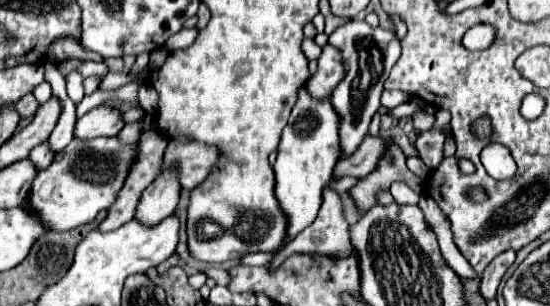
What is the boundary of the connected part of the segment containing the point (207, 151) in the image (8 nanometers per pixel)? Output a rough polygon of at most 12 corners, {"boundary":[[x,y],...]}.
{"boundary":[[169,142],[163,170],[179,166],[179,182],[193,190],[221,152],[201,142]]}

